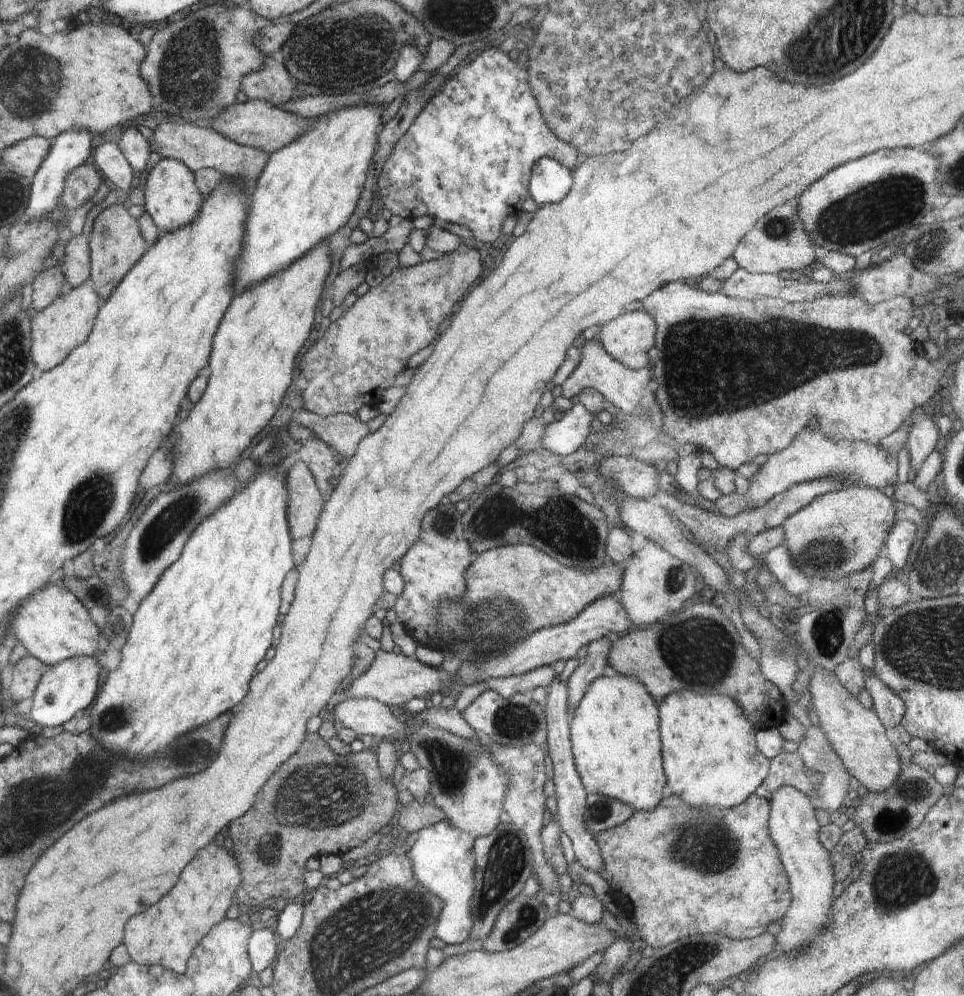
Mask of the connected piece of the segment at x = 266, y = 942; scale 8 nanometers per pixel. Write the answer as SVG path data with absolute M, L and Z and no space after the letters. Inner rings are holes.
M271 929L252 931L248 939L247 951L254 972L262 972L275 964L276 952L280 951L280 942Z

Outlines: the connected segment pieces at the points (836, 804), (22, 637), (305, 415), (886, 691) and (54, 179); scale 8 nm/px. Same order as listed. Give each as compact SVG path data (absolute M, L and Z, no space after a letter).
M813 722L812 728L806 730L806 738L802 740L797 753L804 760L808 770L816 770L822 774L822 788L816 797L810 801L818 809L830 814L840 809L843 803L848 803L855 797L850 792L850 775L838 758L825 732Z
M50 583L18 609L12 630L18 643L27 648L28 655L49 666L67 658L97 657L105 649L105 644L88 611L73 591L63 585Z
M300 409L293 414L293 421L308 428L320 442L326 443L346 462L356 454L358 443L368 434L368 425L352 415L328 415L326 417Z
M870 674L865 677L865 688L872 697L872 709L878 715L886 730L897 728L902 723L906 710L905 702L884 681Z
M74 127L66 130L60 137L52 140L52 146L44 159L44 162L38 167L33 179L31 180L31 189L28 195L28 206L21 216L22 221L29 221L38 217L50 217L50 214L58 204L59 198L63 196L65 190L65 180L77 166L84 164L92 158L92 136L90 132L82 127Z

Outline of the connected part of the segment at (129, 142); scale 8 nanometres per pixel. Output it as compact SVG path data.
M129 124L122 133L119 145L122 154L128 159L134 172L140 172L148 166L151 144L136 128Z

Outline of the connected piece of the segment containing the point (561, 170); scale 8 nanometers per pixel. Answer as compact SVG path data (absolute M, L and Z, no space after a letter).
M539 158L531 169L528 194L538 208L550 203L560 202L573 183L573 173L557 160Z

